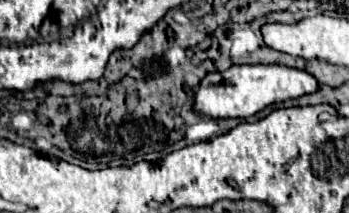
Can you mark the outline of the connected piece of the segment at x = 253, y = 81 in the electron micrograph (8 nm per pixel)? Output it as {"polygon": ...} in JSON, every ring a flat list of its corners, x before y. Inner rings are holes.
{"polygon":[[232,65,222,73,216,71,202,79,196,91,194,109,212,119,224,119,224,117,246,119,274,103,310,95,316,93,318,89,320,89,318,79,302,69,292,69,284,65]]}

